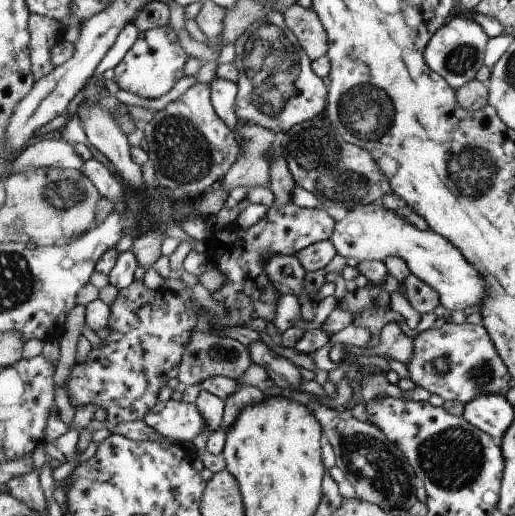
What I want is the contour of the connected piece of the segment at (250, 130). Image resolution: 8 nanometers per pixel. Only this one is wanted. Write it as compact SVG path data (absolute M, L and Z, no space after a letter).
M248 122L239 126L239 135L243 138L238 141L242 144L241 156L220 184L228 193L239 187L270 188L271 162L267 153L278 144L280 135Z

